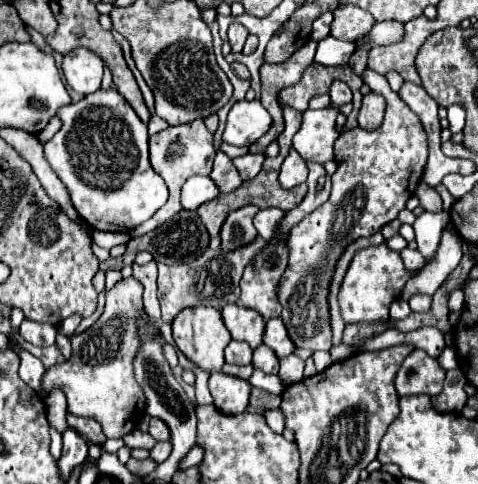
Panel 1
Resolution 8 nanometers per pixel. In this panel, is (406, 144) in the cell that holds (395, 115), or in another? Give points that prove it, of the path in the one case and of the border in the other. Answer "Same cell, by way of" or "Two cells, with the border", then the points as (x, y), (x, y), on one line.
Same cell, by way of (397, 137)

